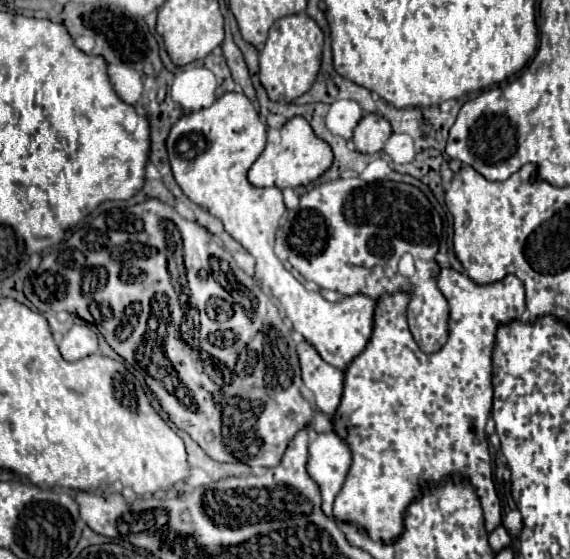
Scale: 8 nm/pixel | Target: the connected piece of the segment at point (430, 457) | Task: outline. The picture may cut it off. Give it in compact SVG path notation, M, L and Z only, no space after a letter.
M442 269L438 287L448 299L448 341L438 353L422 353L412 339L406 321L408 295L384 295L374 313L374 333L366 349L348 365L344 379L342 403L334 415L334 431L348 443L352 451L352 467L342 491L334 499L334 519L354 523L364 529L372 541L394 543L404 529L404 511L420 495L422 487L440 485L450 475L466 479L480 499L486 531L492 533L502 523L502 508L494 483L488 439L484 433L492 409L492 349L496 327L520 319L524 313L524 285L516 275L506 275L502 281L478 285L468 275L456 269Z

